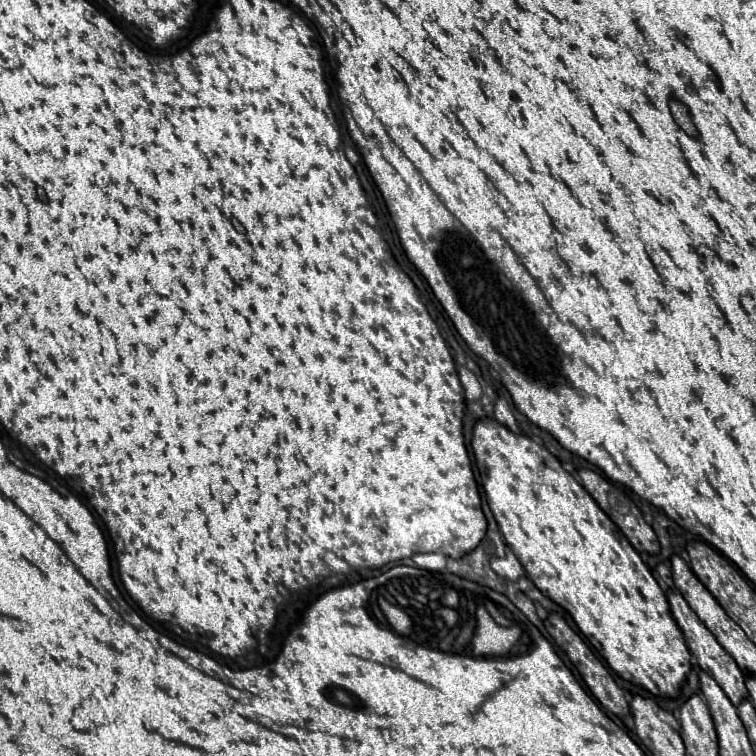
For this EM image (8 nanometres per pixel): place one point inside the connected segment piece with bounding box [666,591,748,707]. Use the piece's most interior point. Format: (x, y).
(707, 651)

